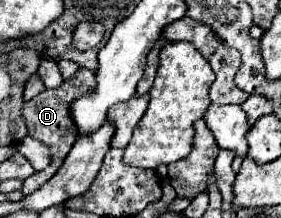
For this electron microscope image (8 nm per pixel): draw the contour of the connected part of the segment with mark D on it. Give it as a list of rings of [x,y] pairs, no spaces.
[[[78,69],[74,77],[70,77],[70,79],[66,79],[62,83],[62,87],[58,87],[58,89],[46,89],[44,93],[40,93],[34,99],[30,99],[30,101],[24,103],[22,115],[24,115],[26,127],[28,127],[28,135],[34,137],[34,139],[38,139],[38,141],[44,141],[50,147],[50,151],[52,151],[52,163],[44,171],[38,171],[38,173],[34,173],[32,177],[28,177],[24,181],[24,187],[22,187],[24,197],[30,195],[30,193],[34,193],[34,189],[40,189],[60,169],[62,161],[66,159],[68,151],[72,149],[72,145],[74,145],[74,141],[78,137],[78,131],[74,129],[74,121],[70,121],[70,115],[68,115],[70,101],[76,101],[78,97],[82,97],[82,93],[88,93],[90,89],[94,89],[94,73],[88,71],[88,69]]]

